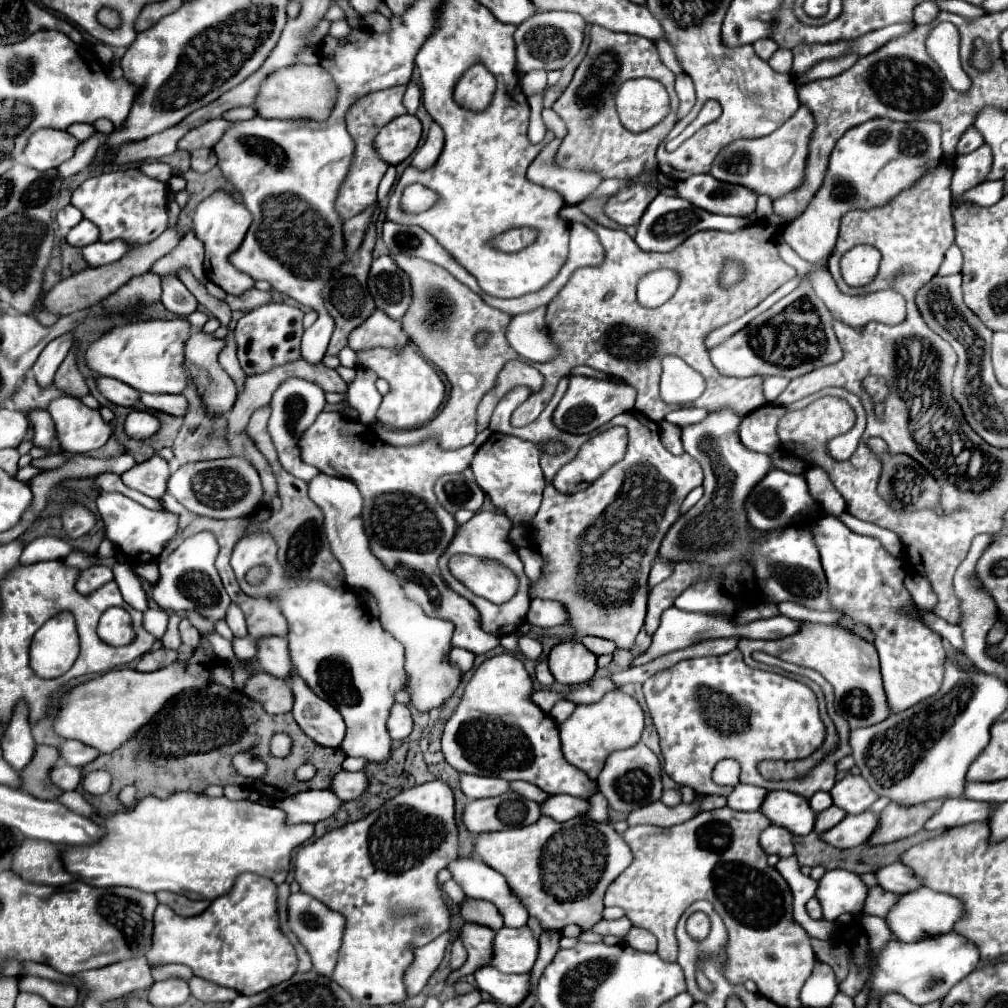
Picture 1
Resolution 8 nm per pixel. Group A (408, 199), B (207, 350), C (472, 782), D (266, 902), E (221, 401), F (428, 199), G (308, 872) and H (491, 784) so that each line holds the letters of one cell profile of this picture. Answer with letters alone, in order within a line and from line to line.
A F
B E
C H
D
G

